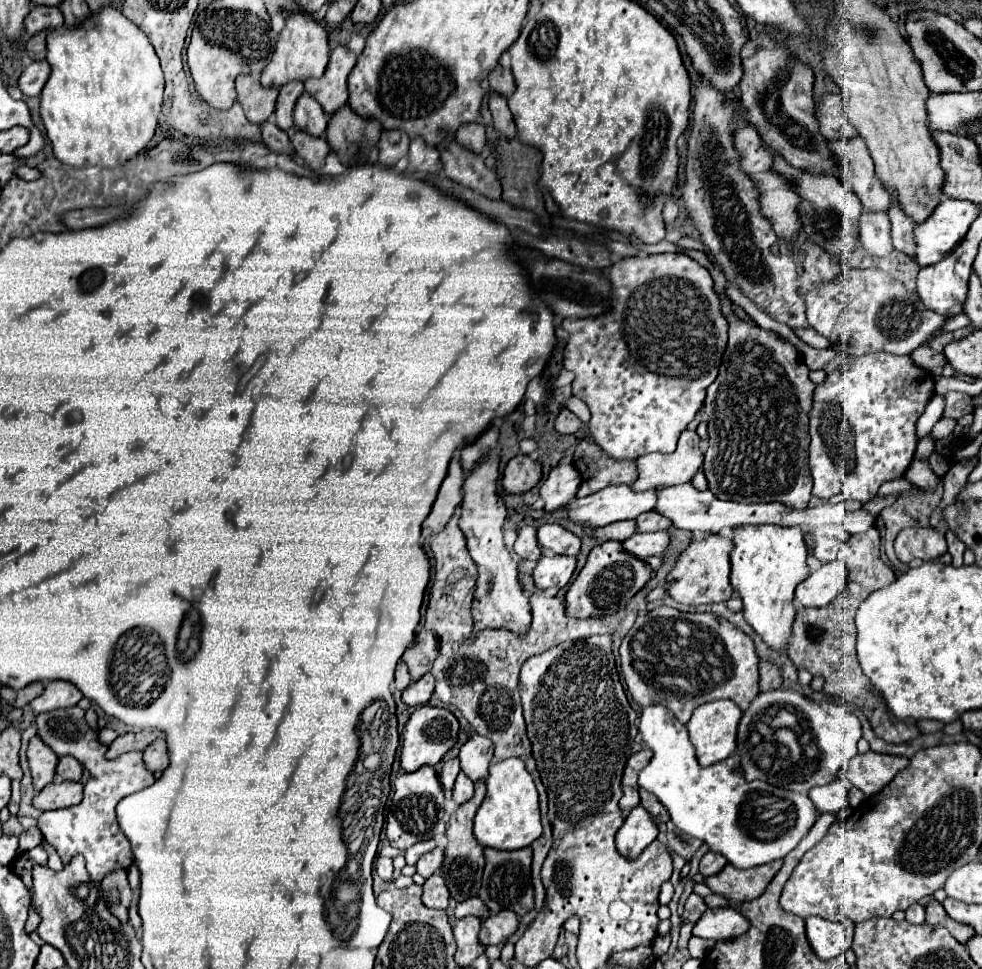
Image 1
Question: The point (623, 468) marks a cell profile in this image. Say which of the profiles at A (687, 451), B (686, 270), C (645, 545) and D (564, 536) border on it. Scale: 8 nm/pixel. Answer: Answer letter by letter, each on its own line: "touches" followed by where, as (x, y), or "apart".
A: touches (637, 471)
B: touches (608, 455)
C: apart
D: apart

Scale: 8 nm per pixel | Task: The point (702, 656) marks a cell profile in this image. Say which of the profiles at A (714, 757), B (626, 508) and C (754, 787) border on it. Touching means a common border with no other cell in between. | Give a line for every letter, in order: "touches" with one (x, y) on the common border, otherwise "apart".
A: touches (714, 701)
B: apart
C: touches (668, 708)

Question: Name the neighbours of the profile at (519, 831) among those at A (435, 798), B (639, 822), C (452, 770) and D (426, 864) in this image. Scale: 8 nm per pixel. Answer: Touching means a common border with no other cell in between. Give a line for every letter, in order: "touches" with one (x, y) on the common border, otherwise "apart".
A: apart
B: apart
C: apart
D: apart

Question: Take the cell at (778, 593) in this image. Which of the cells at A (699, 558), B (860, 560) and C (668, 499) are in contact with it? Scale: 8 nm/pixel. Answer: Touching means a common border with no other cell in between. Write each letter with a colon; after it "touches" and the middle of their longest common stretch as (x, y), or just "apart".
A: touches (730, 568)
B: touches (791, 631)
C: touches (769, 523)

